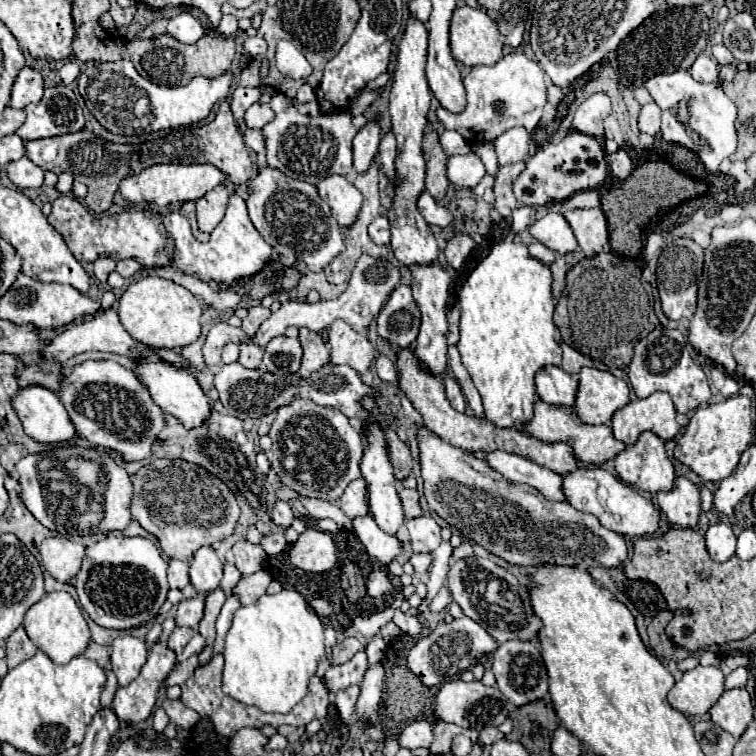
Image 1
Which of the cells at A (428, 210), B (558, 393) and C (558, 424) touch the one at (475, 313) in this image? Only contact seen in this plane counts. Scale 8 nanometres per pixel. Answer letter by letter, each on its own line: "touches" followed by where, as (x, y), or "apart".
A: apart
B: touches (536, 372)
C: touches (532, 413)

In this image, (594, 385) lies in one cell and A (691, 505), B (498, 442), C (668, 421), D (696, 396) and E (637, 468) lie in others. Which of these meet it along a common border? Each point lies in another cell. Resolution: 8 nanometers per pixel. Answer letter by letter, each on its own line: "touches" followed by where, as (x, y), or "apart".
A: apart
B: apart
C: touches (618, 409)
D: touches (630, 388)
E: apart

